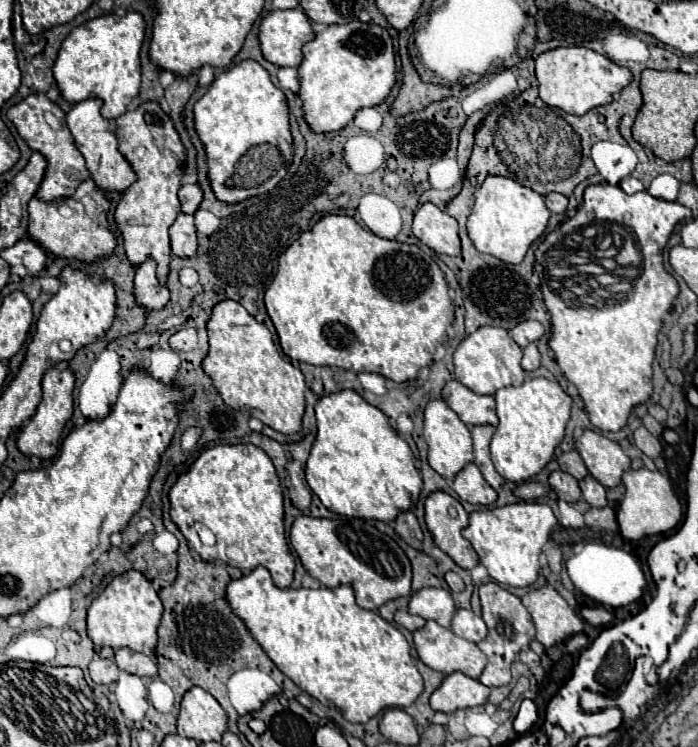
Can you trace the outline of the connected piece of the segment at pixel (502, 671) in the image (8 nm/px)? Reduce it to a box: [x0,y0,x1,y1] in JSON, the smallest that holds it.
[477,581,535,687]

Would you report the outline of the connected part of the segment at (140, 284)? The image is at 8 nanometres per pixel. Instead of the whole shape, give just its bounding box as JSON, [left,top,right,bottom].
[133,259,169,311]

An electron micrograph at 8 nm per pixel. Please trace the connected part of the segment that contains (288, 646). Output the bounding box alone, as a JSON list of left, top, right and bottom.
[227,567,423,723]

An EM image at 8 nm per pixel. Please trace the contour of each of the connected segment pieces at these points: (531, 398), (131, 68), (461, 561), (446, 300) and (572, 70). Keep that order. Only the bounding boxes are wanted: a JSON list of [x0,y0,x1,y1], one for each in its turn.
[[491,377,571,483],[53,13,145,119],[425,491,479,569],[264,215,453,383],[535,47,633,115]]

